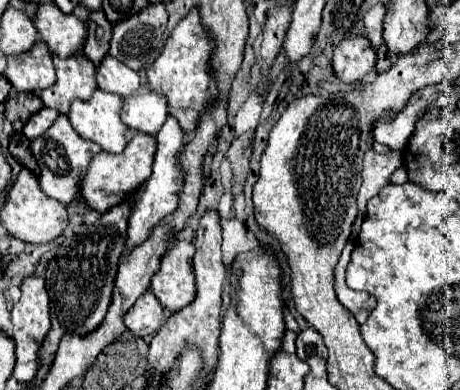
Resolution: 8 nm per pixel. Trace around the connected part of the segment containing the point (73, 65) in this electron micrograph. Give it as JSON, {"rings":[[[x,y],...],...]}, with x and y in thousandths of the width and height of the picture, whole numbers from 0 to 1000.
{"rings":[[[161,136],[143,151],[117,146],[117,172],[122,213],[109,228],[96,228],[87,249],[100,274],[113,274],[143,295],[161,249],[187,259],[213,228],[204,203],[209,172],[183,136]]]}

